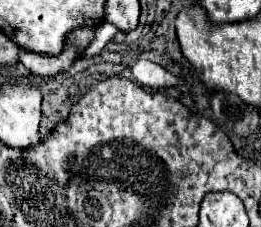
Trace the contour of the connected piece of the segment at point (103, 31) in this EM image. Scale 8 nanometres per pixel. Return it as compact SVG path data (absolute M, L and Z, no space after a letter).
M102 22L98 28L96 28L96 38L94 38L94 42L92 42L92 46L88 46L88 50L86 50L86 56L84 58L88 58L88 56L96 56L112 38L114 38L114 34L118 32L118 28L114 28L110 22Z

